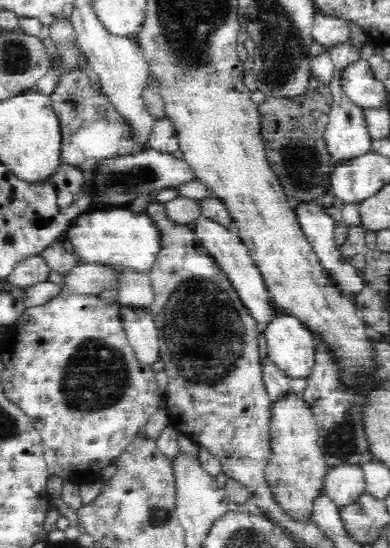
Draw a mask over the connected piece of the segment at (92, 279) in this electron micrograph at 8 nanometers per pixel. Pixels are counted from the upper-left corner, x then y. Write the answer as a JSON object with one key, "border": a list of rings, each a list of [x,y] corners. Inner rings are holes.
{"border":[[[77,263],[61,274],[61,291],[73,295],[96,295],[101,288],[115,284],[108,266],[96,263]]]}

